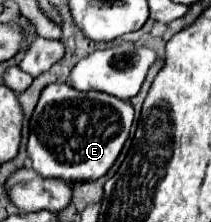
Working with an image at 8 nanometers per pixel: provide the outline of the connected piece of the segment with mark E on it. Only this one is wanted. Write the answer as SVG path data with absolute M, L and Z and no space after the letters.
M48 84L42 90L40 102L30 120L28 156L32 168L42 178L60 178L66 182L90 182L106 176L120 156L130 126L134 108L110 94L80 92L68 84Z

